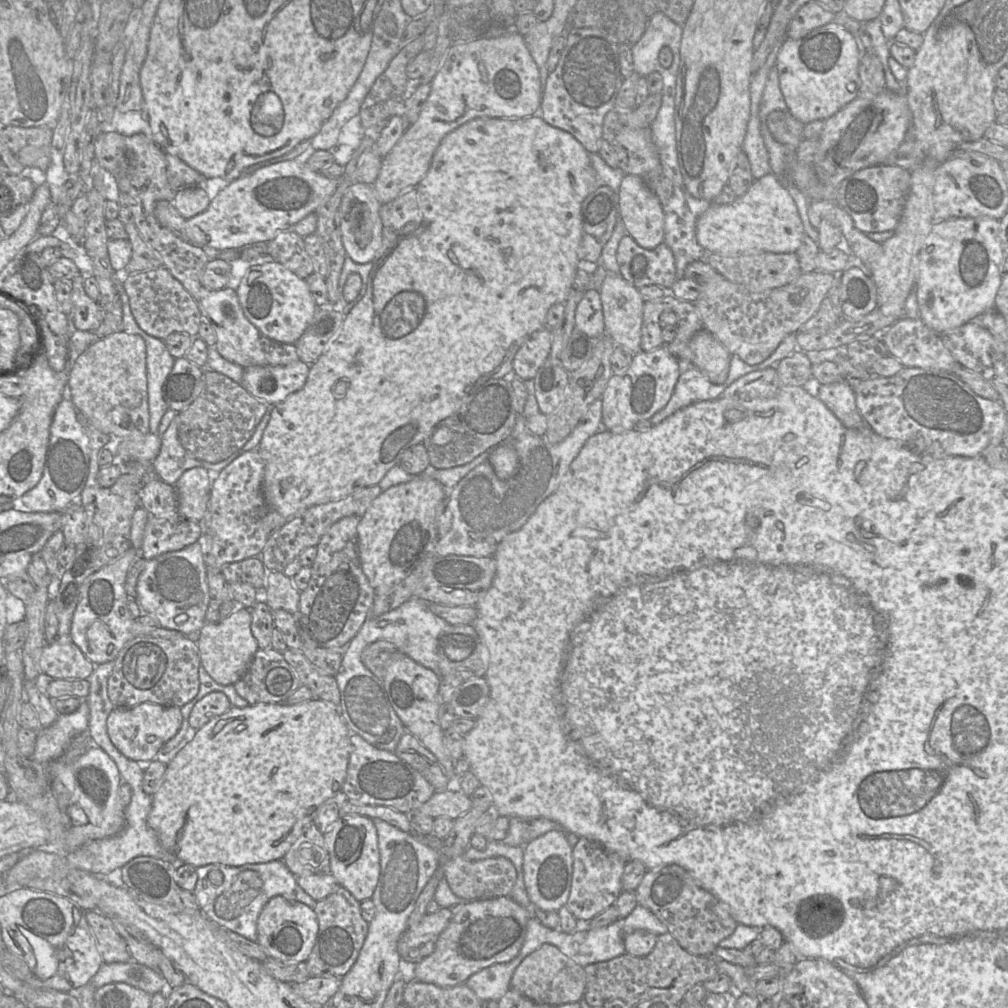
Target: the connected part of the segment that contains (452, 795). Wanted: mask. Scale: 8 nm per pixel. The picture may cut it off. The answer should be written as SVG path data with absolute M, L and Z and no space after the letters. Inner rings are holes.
M445 790L443 792L435 792L431 798L426 801L419 808L412 813L405 813L410 815L426 815L431 818L448 817L456 819L457 817L465 814L472 808L472 800L470 796L465 795L460 790Z

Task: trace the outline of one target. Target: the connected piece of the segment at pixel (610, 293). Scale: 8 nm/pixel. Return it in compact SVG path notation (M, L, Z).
M608 273L600 289L606 334L633 354L642 351L644 300L620 274Z

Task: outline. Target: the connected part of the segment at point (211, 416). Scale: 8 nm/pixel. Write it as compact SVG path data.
M205 369L204 378L203 392L184 411L178 413L176 425L179 441L188 452L199 460L217 463L248 442L272 405L251 395L241 384L219 372Z

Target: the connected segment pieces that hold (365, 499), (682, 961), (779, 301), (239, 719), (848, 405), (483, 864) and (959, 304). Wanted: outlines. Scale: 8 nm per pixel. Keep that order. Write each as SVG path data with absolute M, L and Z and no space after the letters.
M377 485L360 488L337 501L311 506L301 513L287 519L285 524L274 531L268 539L259 559L267 571L283 572L285 567L307 547L316 546L332 524L347 516L362 517L372 501L383 490Z
M668 932L658 936L653 950L644 957L622 954L605 962L587 965L584 971L586 992L594 990L605 1001L618 999L632 1007L656 996L665 996L674 1003L681 1003L689 989L720 974L713 957L687 952Z
M802 273L795 281L765 292L752 292L721 275L701 284L695 305L704 330L711 333L732 355L748 365L765 361L789 334L797 333L819 309L838 274Z
M311 699L297 704L280 702L231 707L198 729L194 738L167 764L163 782L157 792L152 795L152 808L148 816L148 825L156 832L166 851L183 863L194 867L211 863L240 866L282 860L292 844L298 839L302 828L307 824L314 824L320 809L333 802L333 798L338 794L343 793L351 752L350 735L351 732L341 716L339 705L335 706L331 702L320 699Z
M847 382L821 384L818 398L846 428L861 429L867 427L857 409L854 389Z
M460 855L443 864L442 868L452 892L468 901L508 896L517 878L513 863L505 857L472 861Z
M955 217L934 223L919 254L915 294L920 319L941 334L970 322L984 311L995 308L995 296L1003 276L1005 253L1000 241L1000 223L991 217Z

